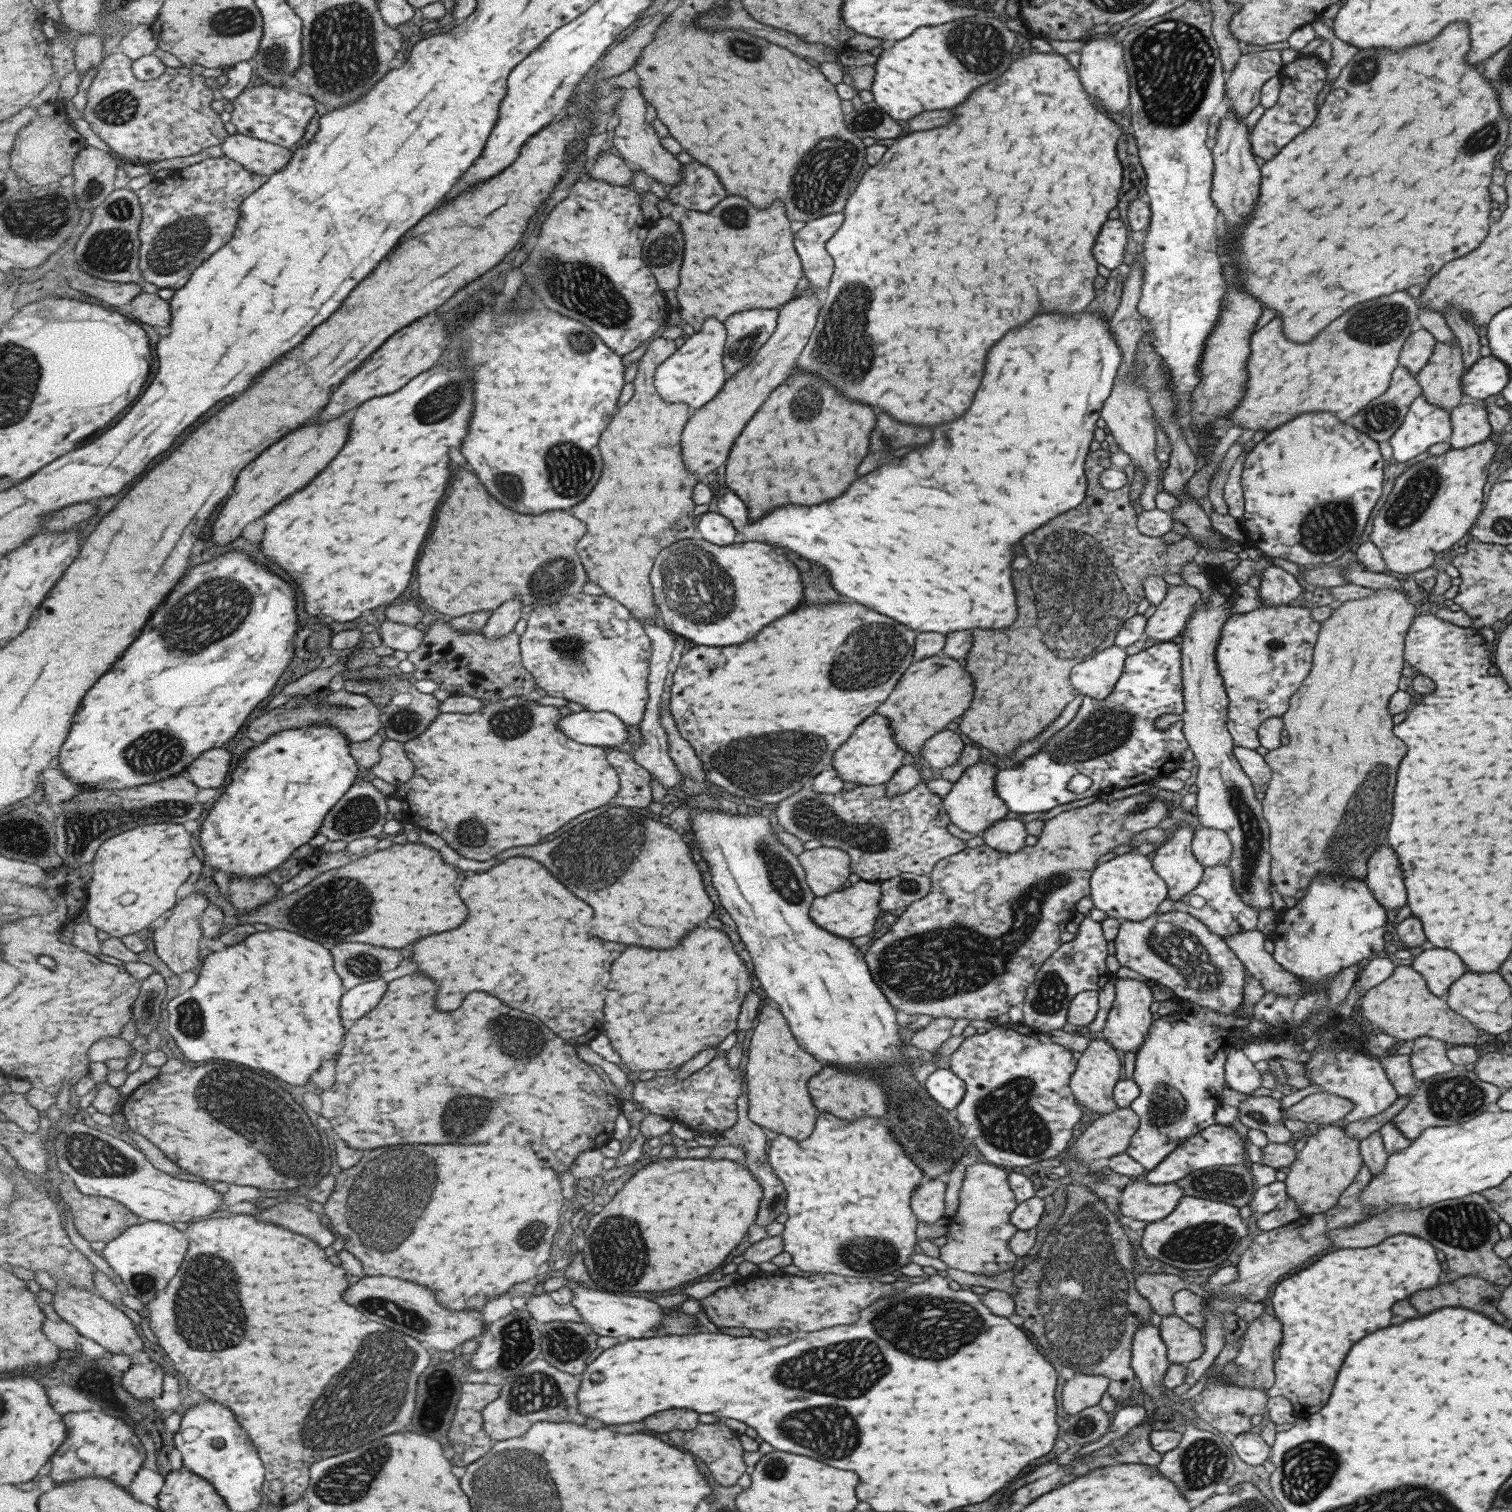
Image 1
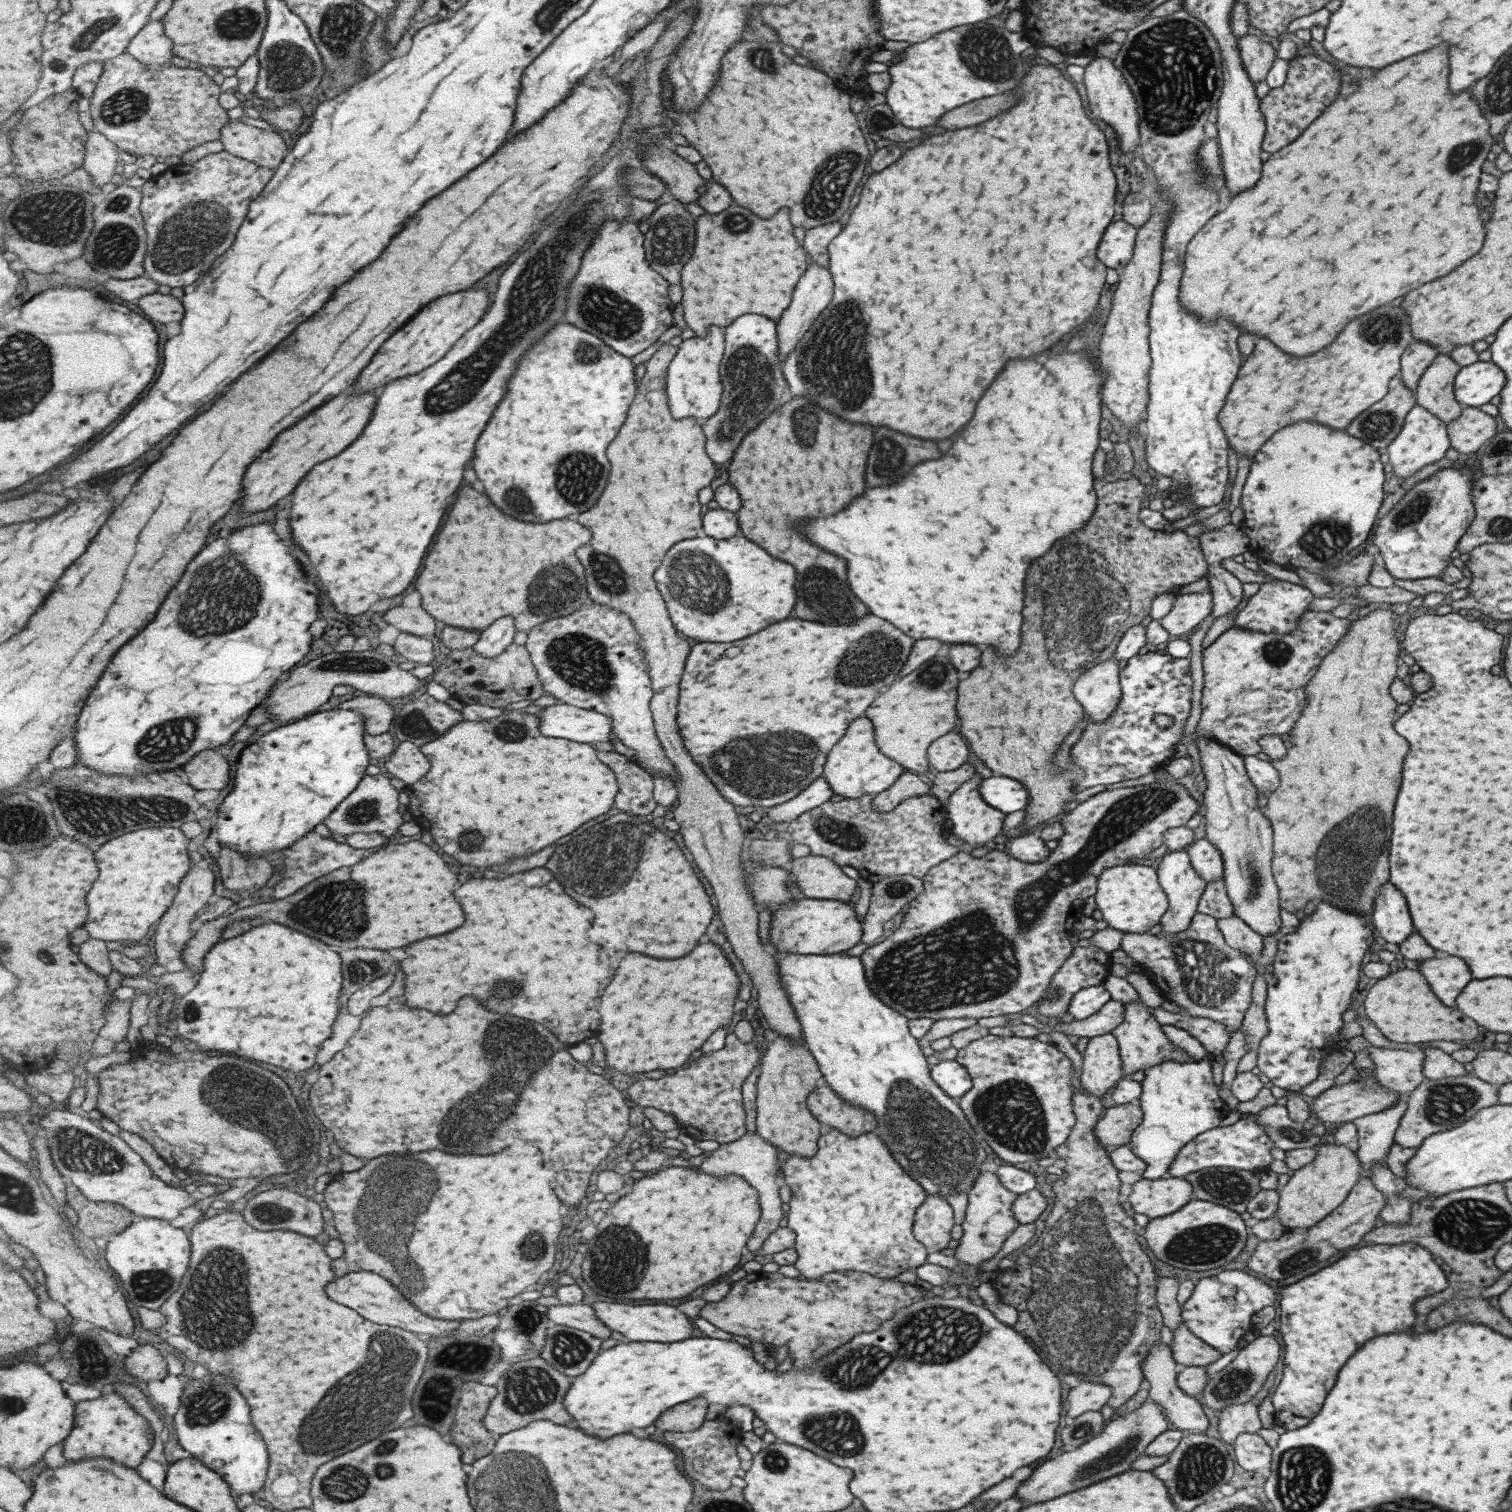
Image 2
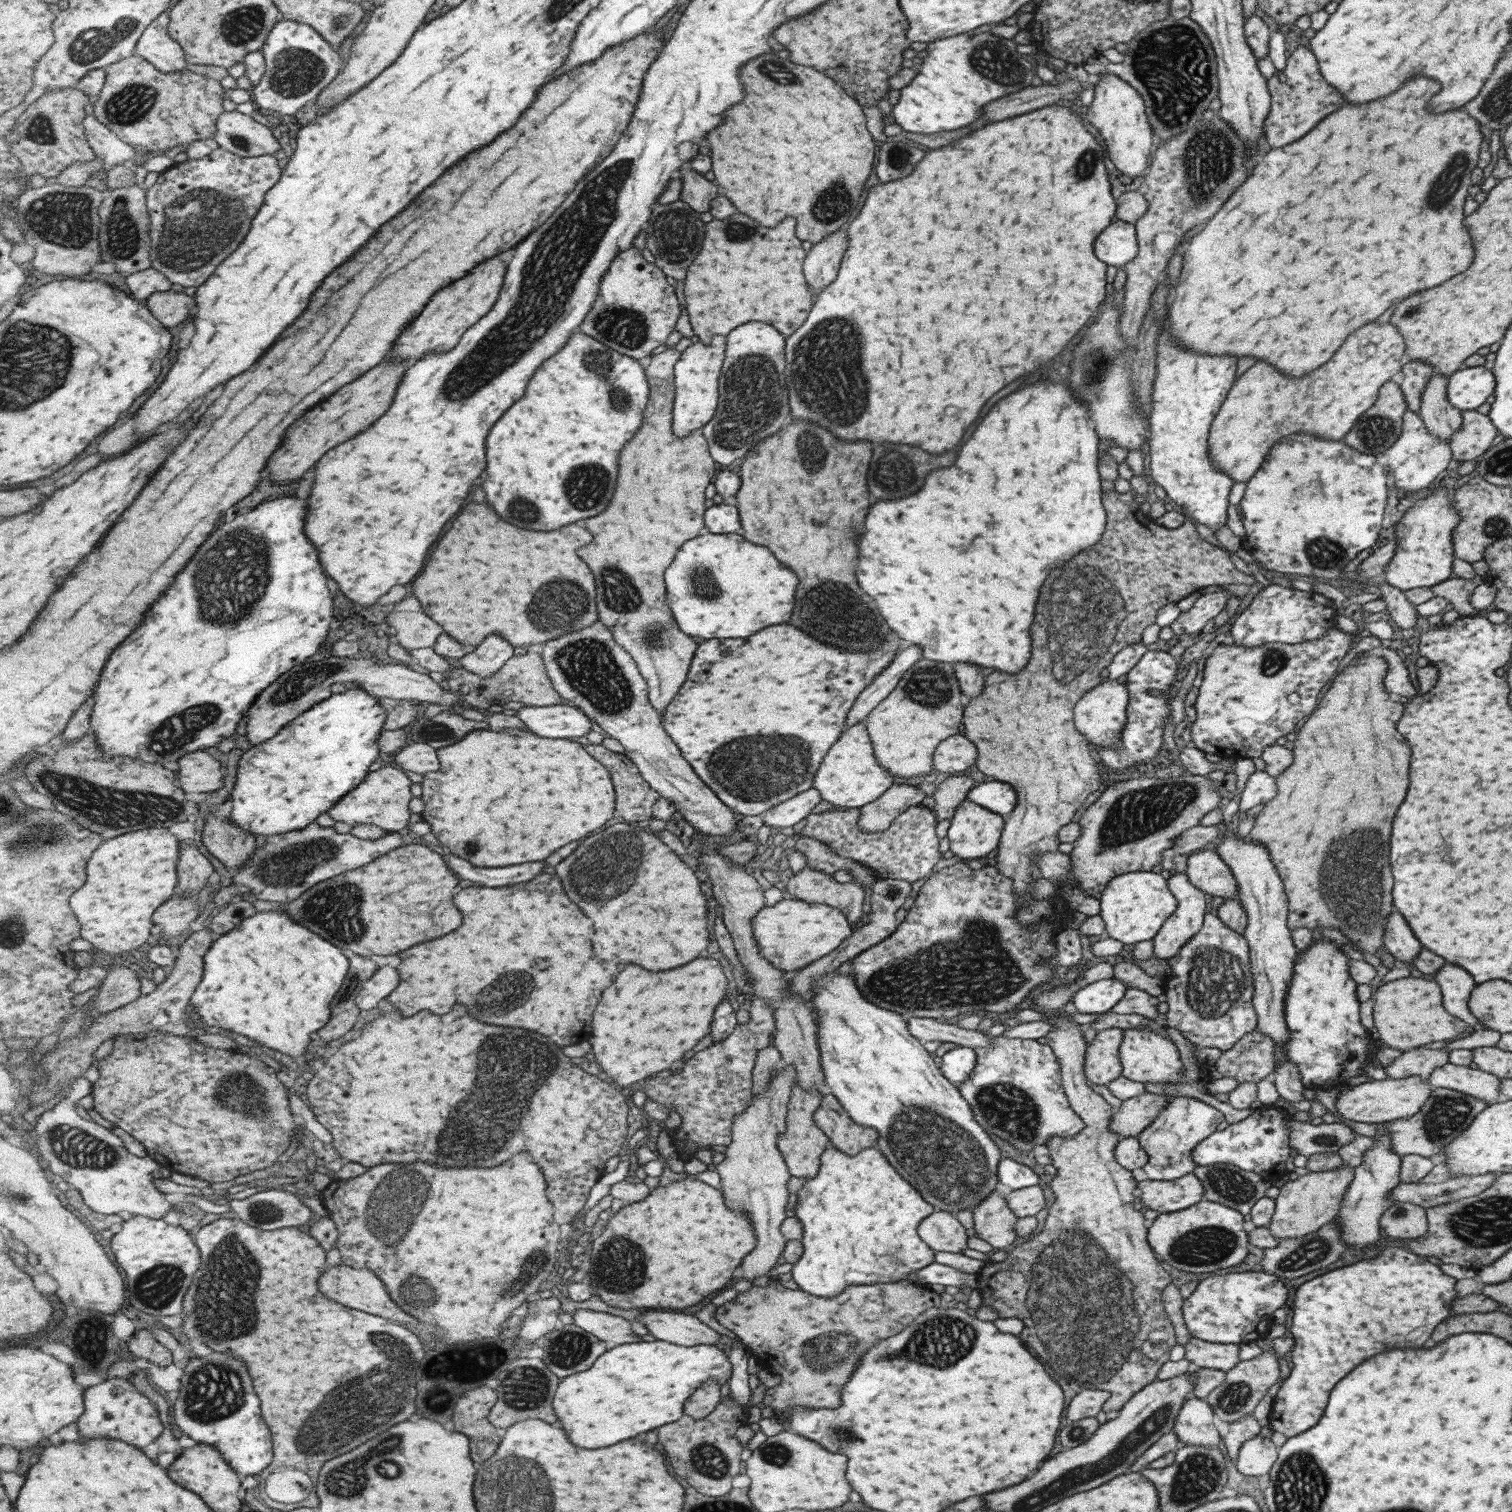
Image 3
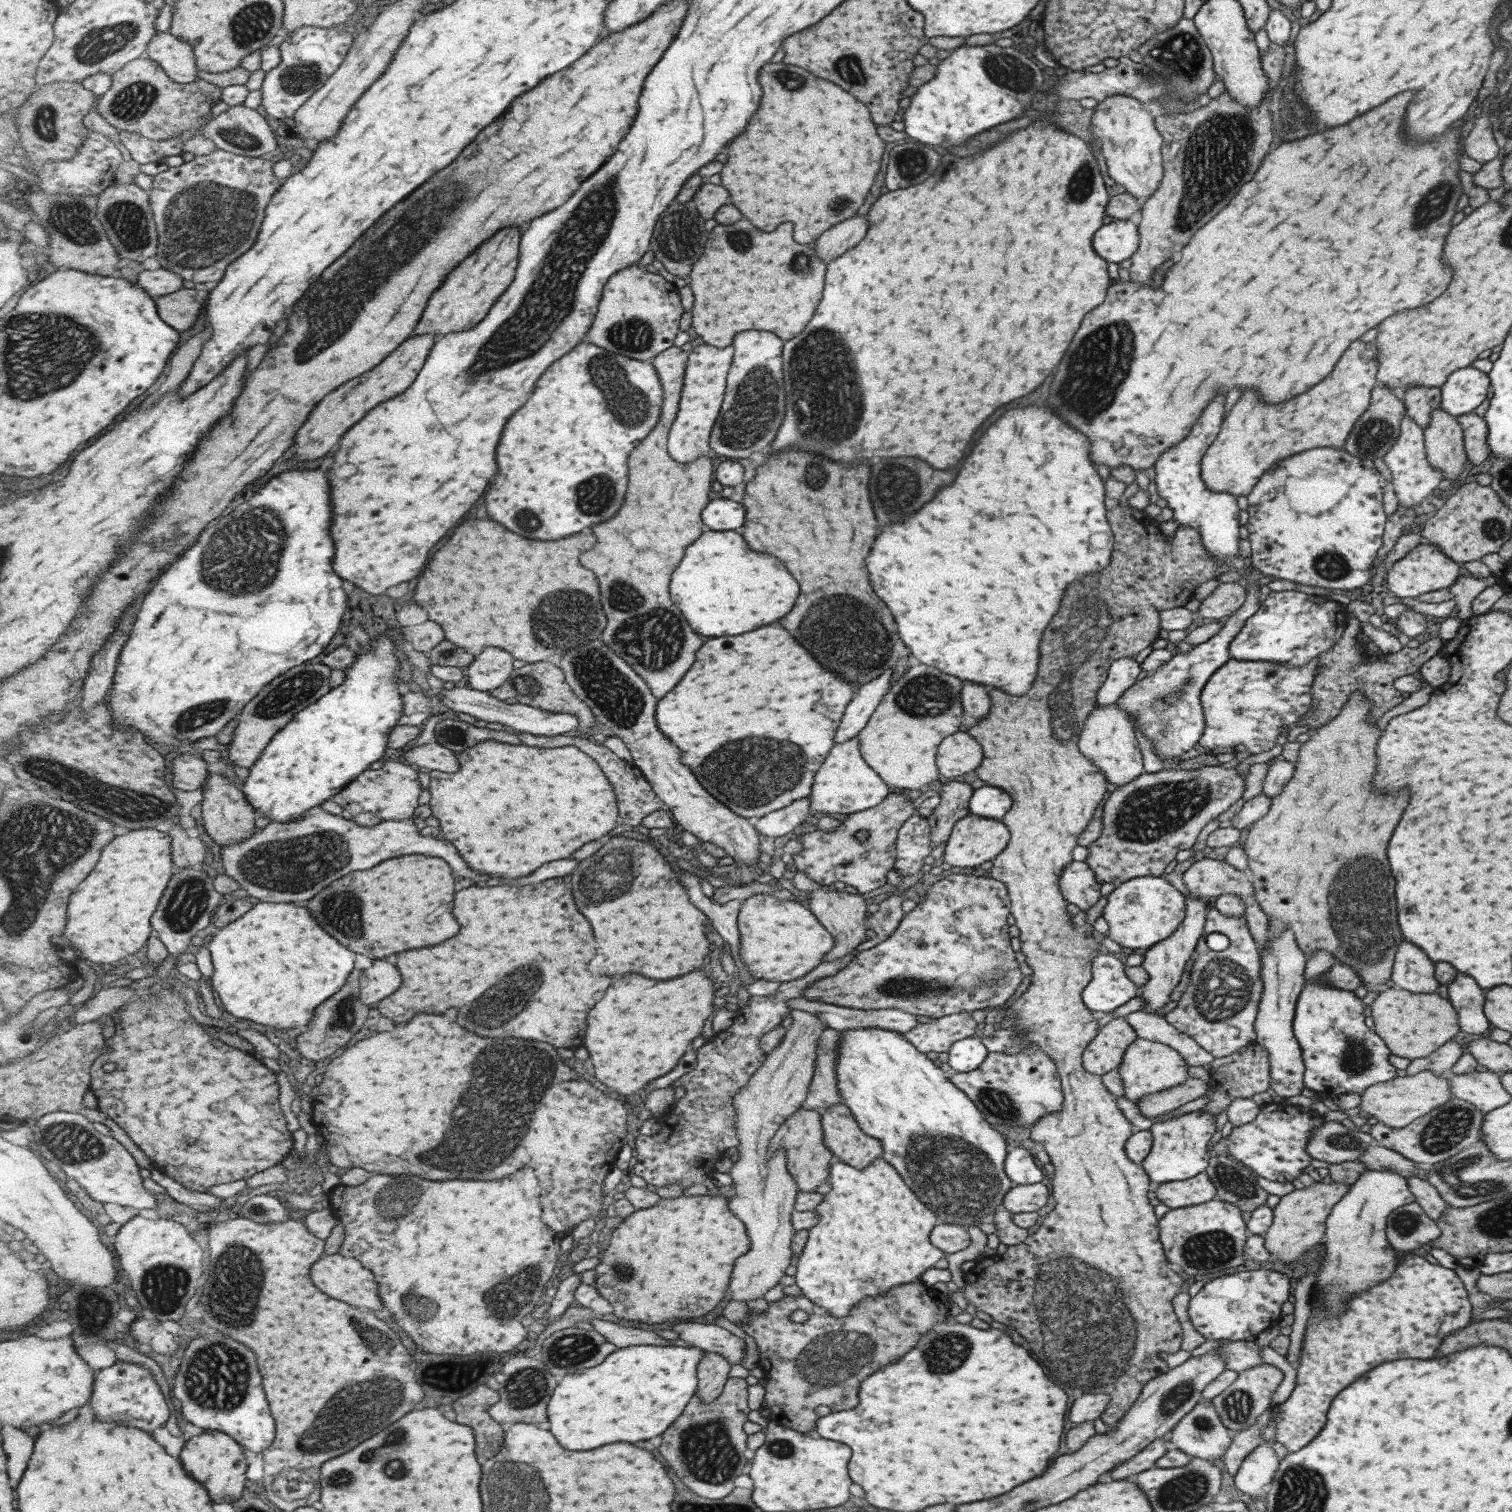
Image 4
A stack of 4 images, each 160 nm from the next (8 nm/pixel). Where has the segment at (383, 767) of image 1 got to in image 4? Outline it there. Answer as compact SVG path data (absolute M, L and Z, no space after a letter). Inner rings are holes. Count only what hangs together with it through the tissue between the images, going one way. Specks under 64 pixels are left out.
M439 743L417 745L404 754L404 760L411 766L427 768L430 771L457 772L458 753Z

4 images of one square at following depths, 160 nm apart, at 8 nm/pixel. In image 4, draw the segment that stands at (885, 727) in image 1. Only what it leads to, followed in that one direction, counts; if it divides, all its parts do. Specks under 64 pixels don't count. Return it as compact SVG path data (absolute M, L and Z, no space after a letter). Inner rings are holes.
M857 737L834 745L813 775L810 794L810 813L844 817L853 812L879 804L887 794L889 787L879 778L879 775L862 759Z

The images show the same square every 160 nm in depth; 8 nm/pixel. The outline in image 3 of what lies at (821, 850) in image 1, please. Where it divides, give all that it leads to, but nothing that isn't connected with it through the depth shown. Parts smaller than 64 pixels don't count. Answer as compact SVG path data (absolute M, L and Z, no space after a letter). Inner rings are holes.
M805 866L787 880L785 889L797 900L826 904L840 910L846 916L851 929L864 919L865 913L861 908L865 890L860 882L837 882L831 875Z

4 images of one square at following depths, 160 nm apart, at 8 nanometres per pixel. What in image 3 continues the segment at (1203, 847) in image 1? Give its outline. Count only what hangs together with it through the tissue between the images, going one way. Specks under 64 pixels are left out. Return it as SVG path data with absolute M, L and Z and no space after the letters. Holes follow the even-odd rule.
M1215 850L1189 854L1184 872L1189 882L1204 893L1225 897L1226 900L1236 898L1233 875Z

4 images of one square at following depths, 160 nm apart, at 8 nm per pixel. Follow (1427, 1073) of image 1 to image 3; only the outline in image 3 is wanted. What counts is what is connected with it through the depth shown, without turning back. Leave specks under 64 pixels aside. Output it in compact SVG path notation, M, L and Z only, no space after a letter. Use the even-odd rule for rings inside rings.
M1448 1062L1434 1068L1427 1080L1427 1083L1435 1088L1455 1090L1455 1092L1481 1099L1485 1101L1486 1106L1499 1102L1497 1100L1499 1082L1499 1079L1488 1072Z

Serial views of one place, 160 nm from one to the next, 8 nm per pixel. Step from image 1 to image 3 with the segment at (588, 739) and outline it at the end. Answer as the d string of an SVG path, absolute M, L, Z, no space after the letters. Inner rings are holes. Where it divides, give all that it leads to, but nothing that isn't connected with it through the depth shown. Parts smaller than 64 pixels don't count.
M573 704L525 706L517 711L525 727L545 738L565 738L583 741L593 730L593 719Z

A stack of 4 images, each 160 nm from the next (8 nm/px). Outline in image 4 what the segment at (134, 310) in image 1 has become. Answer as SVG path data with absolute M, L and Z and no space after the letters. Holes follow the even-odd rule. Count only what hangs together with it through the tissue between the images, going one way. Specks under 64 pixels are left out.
M192 288L157 297L158 313L173 328L181 332L189 330L197 322L207 296L209 292L197 292Z

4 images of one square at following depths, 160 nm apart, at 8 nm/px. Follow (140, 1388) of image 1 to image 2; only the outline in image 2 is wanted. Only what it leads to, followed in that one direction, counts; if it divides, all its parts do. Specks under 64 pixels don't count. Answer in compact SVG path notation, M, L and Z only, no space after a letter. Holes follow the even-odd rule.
M146 1344L136 1348L124 1362L127 1372L139 1382L157 1382L168 1377L167 1362L161 1350Z

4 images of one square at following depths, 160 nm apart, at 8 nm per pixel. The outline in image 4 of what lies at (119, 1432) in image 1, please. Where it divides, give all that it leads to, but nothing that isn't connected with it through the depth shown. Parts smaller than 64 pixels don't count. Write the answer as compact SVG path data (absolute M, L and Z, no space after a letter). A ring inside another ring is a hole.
M123 1361L97 1372L89 1404L96 1420L139 1428L151 1435L171 1418L167 1398L151 1377L151 1372L140 1365Z

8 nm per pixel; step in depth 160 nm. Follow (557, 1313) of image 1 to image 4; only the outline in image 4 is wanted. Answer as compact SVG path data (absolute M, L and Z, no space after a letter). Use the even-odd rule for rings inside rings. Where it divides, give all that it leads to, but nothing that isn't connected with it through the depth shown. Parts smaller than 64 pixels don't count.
M591 1319L589 1322L599 1334L605 1336L609 1342L621 1346L621 1348L625 1348L625 1346L639 1346L639 1344L671 1346L669 1340L661 1338L654 1331L629 1328L629 1326L623 1326L623 1324L617 1324L617 1322L608 1320Z

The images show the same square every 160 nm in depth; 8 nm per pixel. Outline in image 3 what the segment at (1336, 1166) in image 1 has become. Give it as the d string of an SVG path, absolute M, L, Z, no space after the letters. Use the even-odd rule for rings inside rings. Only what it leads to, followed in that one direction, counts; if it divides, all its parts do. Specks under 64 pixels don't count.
M1343 1163L1336 1169L1308 1172L1302 1176L1299 1175L1295 1180L1285 1182L1284 1185L1278 1188L1279 1193L1274 1198L1274 1211L1270 1218L1270 1224L1266 1228L1270 1235L1279 1240L1305 1236L1307 1233L1322 1228L1327 1222L1331 1222L1331 1219L1338 1214L1341 1201L1353 1175L1353 1167L1349 1163Z

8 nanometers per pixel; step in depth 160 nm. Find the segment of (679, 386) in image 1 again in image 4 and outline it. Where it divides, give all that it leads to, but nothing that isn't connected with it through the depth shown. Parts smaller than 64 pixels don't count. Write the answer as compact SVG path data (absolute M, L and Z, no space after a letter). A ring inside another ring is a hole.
M702 344L693 347L690 352L686 379L678 416L670 432L669 449L671 456L681 464L693 464L702 456L714 458L718 454L710 447L711 433L719 415L722 414L722 404L726 398L728 376L734 362L735 348L715 348L715 345Z

